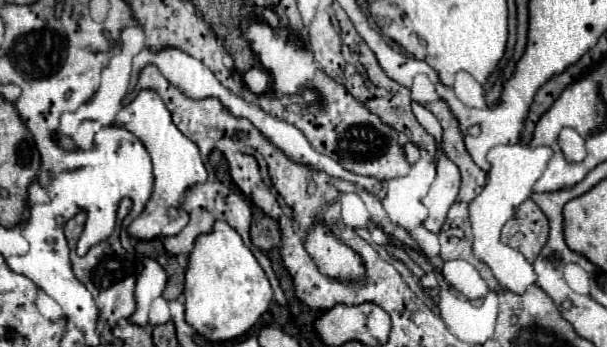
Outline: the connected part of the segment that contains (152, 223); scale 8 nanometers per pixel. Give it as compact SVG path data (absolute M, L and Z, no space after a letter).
M141 91L135 101L131 101L129 105L125 105L119 113L117 113L117 123L121 127L125 127L127 131L135 133L141 143L147 147L151 159L153 159L153 173L155 173L155 187L153 187L153 195L145 207L145 211L129 225L129 235L137 237L137 239L161 239L161 237L171 237L177 235L189 221L187 215L179 217L177 221L169 221L167 219L167 209L175 203L181 203L183 193L197 183L205 183L207 181L207 169L201 161L199 149L197 145L187 139L177 125L171 119L169 109L165 107L163 99L155 93L155 91Z

